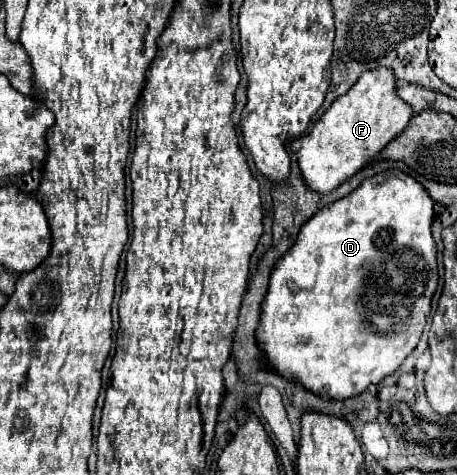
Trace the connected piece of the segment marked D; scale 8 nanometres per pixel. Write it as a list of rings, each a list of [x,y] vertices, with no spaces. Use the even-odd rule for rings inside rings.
[[[389,169],[385,173],[379,173],[371,179],[365,179],[361,183],[361,187],[357,187],[355,191],[351,191],[351,195],[345,195],[343,199],[331,203],[331,207],[323,207],[323,211],[319,211],[319,215],[313,215],[299,231],[299,237],[295,241],[295,245],[277,261],[277,265],[271,271],[271,279],[269,279],[269,291],[267,297],[263,301],[263,309],[261,309],[261,325],[257,329],[257,341],[259,347],[263,351],[263,361],[269,363],[275,371],[279,371],[281,375],[299,381],[305,389],[313,391],[315,395],[321,395],[325,399],[349,399],[355,397],[359,393],[363,393],[369,385],[379,383],[383,377],[395,373],[399,369],[399,365],[409,357],[409,353],[415,349],[415,345],[419,343],[419,337],[423,333],[429,309],[431,309],[431,299],[433,293],[437,291],[437,249],[435,249],[435,241],[431,235],[431,223],[435,217],[435,203],[429,195],[429,191],[425,187],[421,187],[421,183],[417,179],[413,179],[411,175],[399,171],[399,169]],[[395,305],[397,311],[397,337],[389,335],[381,335],[381,333],[373,333],[369,331],[371,321],[375,315],[379,313],[389,313],[387,309]]]

